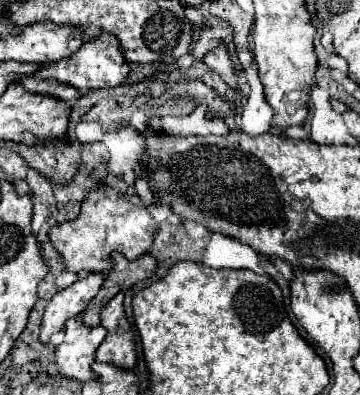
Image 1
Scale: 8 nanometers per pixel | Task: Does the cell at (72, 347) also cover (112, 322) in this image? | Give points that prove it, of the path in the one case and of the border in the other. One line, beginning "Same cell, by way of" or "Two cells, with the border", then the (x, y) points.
Two cells, with the border (95, 362), (95, 352), (98, 350), (100, 343), (102, 343), (107, 333), (106, 329), (104, 329), (104, 327), (100, 325)

